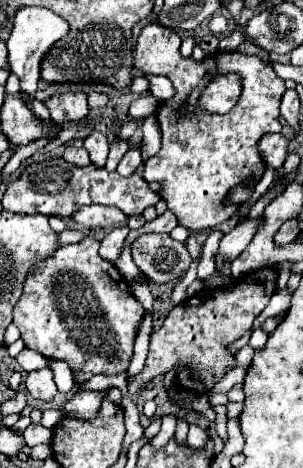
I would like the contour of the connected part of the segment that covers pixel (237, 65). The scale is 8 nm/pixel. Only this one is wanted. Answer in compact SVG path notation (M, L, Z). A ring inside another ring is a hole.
M159 23L145 25L137 39L135 65L145 73L167 75L175 87L175 95L167 101L161 101L157 107L155 117L163 135L161 149L155 157L149 157L145 161L143 179L157 181L161 185L159 195L163 197L167 207L177 215L179 225L187 229L211 229L221 221L233 217L235 213L235 207L221 207L221 201L229 193L229 189L247 179L257 179L263 175L263 163L257 153L257 139L261 139L265 133L281 131L279 101L281 101L281 95L285 93L285 83L275 75L269 63L261 61L255 55L243 55L239 51L219 51L217 55L207 55L201 61L195 61L193 57L183 57L179 51L179 45L181 45L181 37L173 29L167 29ZM229 73L235 73L241 77L243 91L237 105L227 115L213 115L213 113L207 113L205 109L199 109L199 95L203 93L207 83L211 83L219 75L229 75Z

